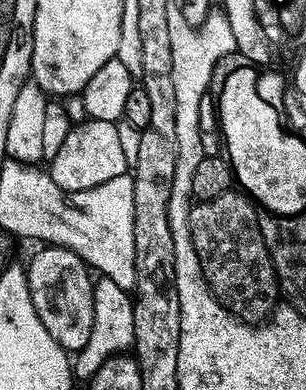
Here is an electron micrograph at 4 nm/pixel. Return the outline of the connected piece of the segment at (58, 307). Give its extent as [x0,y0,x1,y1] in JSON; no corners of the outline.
[27,245,95,353]

